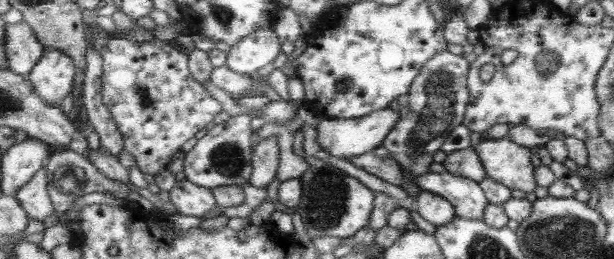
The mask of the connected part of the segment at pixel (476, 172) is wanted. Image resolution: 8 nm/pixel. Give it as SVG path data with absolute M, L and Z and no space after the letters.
M472 146L448 153L442 164L446 171L469 178L477 183L487 177L486 169L480 161L480 155Z

